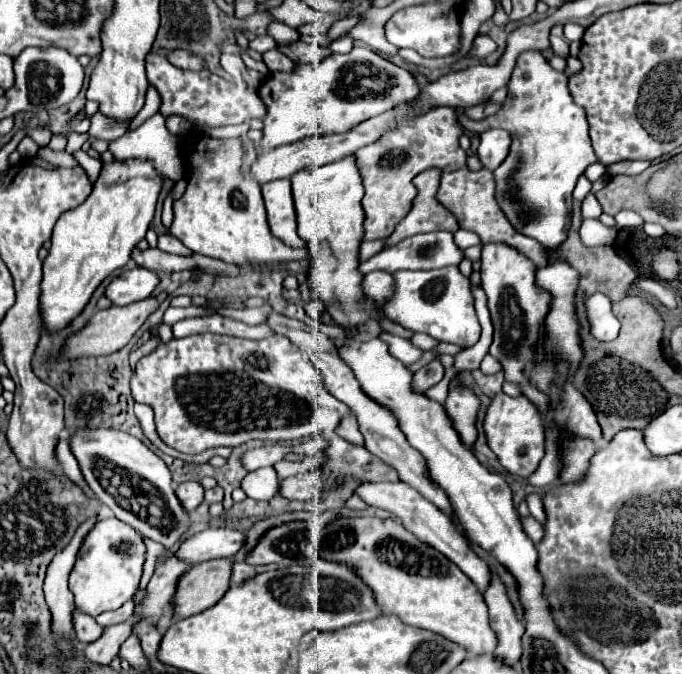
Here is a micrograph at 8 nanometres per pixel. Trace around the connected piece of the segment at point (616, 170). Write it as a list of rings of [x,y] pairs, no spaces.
[[[617,161],[609,165],[609,175],[637,175],[645,171],[649,165],[649,161]]]

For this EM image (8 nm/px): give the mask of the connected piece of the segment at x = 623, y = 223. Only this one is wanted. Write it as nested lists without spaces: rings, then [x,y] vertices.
[[[621,211],[621,213],[615,215],[615,221],[617,221],[619,227],[639,227],[639,225],[643,225],[641,215],[635,213],[635,211]]]

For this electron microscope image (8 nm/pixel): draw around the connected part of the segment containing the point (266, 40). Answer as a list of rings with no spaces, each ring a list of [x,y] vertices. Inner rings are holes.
[[[269,34],[258,36],[249,42],[249,48],[260,54],[263,54],[274,47],[276,47],[276,42]]]

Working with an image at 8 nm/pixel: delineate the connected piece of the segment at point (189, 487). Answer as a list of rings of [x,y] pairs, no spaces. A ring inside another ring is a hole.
[[[187,481],[187,483],[177,485],[177,499],[181,499],[181,505],[187,511],[193,511],[195,507],[201,505],[203,493],[205,491],[203,491],[203,487],[197,481]]]

